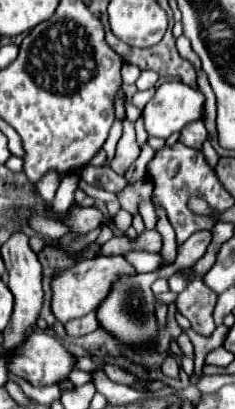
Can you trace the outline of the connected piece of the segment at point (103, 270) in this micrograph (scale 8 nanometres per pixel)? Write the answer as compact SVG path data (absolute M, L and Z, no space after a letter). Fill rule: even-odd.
M96 256L96 258L86 258L80 260L74 268L56 274L56 278L52 280L52 312L60 322L68 322L68 320L76 320L82 318L88 312L98 310L98 306L106 300L106 296L110 294L112 286L122 278L122 276L134 276L136 270L134 266L124 258L124 256Z

